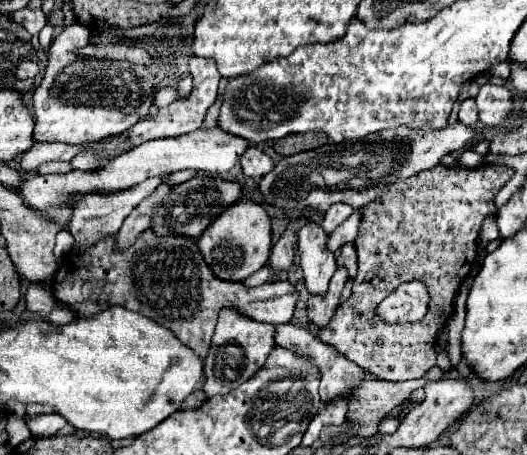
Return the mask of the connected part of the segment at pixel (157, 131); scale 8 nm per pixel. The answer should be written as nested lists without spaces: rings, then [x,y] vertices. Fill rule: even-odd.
[[[191,57],[189,59],[189,71],[193,75],[193,91],[191,97],[187,97],[185,101],[174,101],[165,107],[159,109],[155,119],[143,119],[139,123],[135,123],[135,127],[131,127],[127,133],[131,137],[133,145],[141,145],[147,139],[159,139],[159,137],[177,137],[177,135],[185,135],[189,131],[195,131],[201,127],[207,109],[215,102],[217,98],[217,85],[219,85],[219,71],[217,71],[217,63],[215,59],[207,59],[207,57]]]

